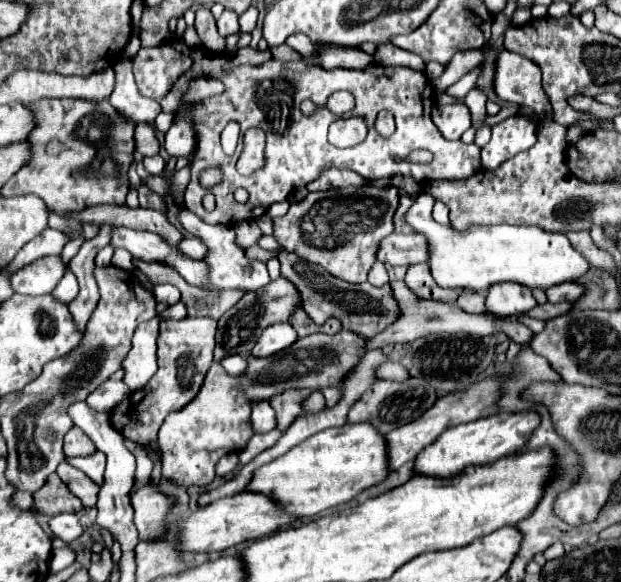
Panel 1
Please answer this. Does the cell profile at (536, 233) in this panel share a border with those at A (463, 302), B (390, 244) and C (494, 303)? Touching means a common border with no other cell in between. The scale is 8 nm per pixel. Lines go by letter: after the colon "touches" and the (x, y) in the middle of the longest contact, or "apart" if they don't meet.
A: touches (473, 290)
B: touches (427, 243)
C: touches (510, 281)

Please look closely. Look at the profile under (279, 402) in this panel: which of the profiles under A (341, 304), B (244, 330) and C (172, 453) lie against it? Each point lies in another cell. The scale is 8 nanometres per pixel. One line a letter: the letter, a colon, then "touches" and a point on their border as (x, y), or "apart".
A: apart
B: apart
C: touches (289, 388)

